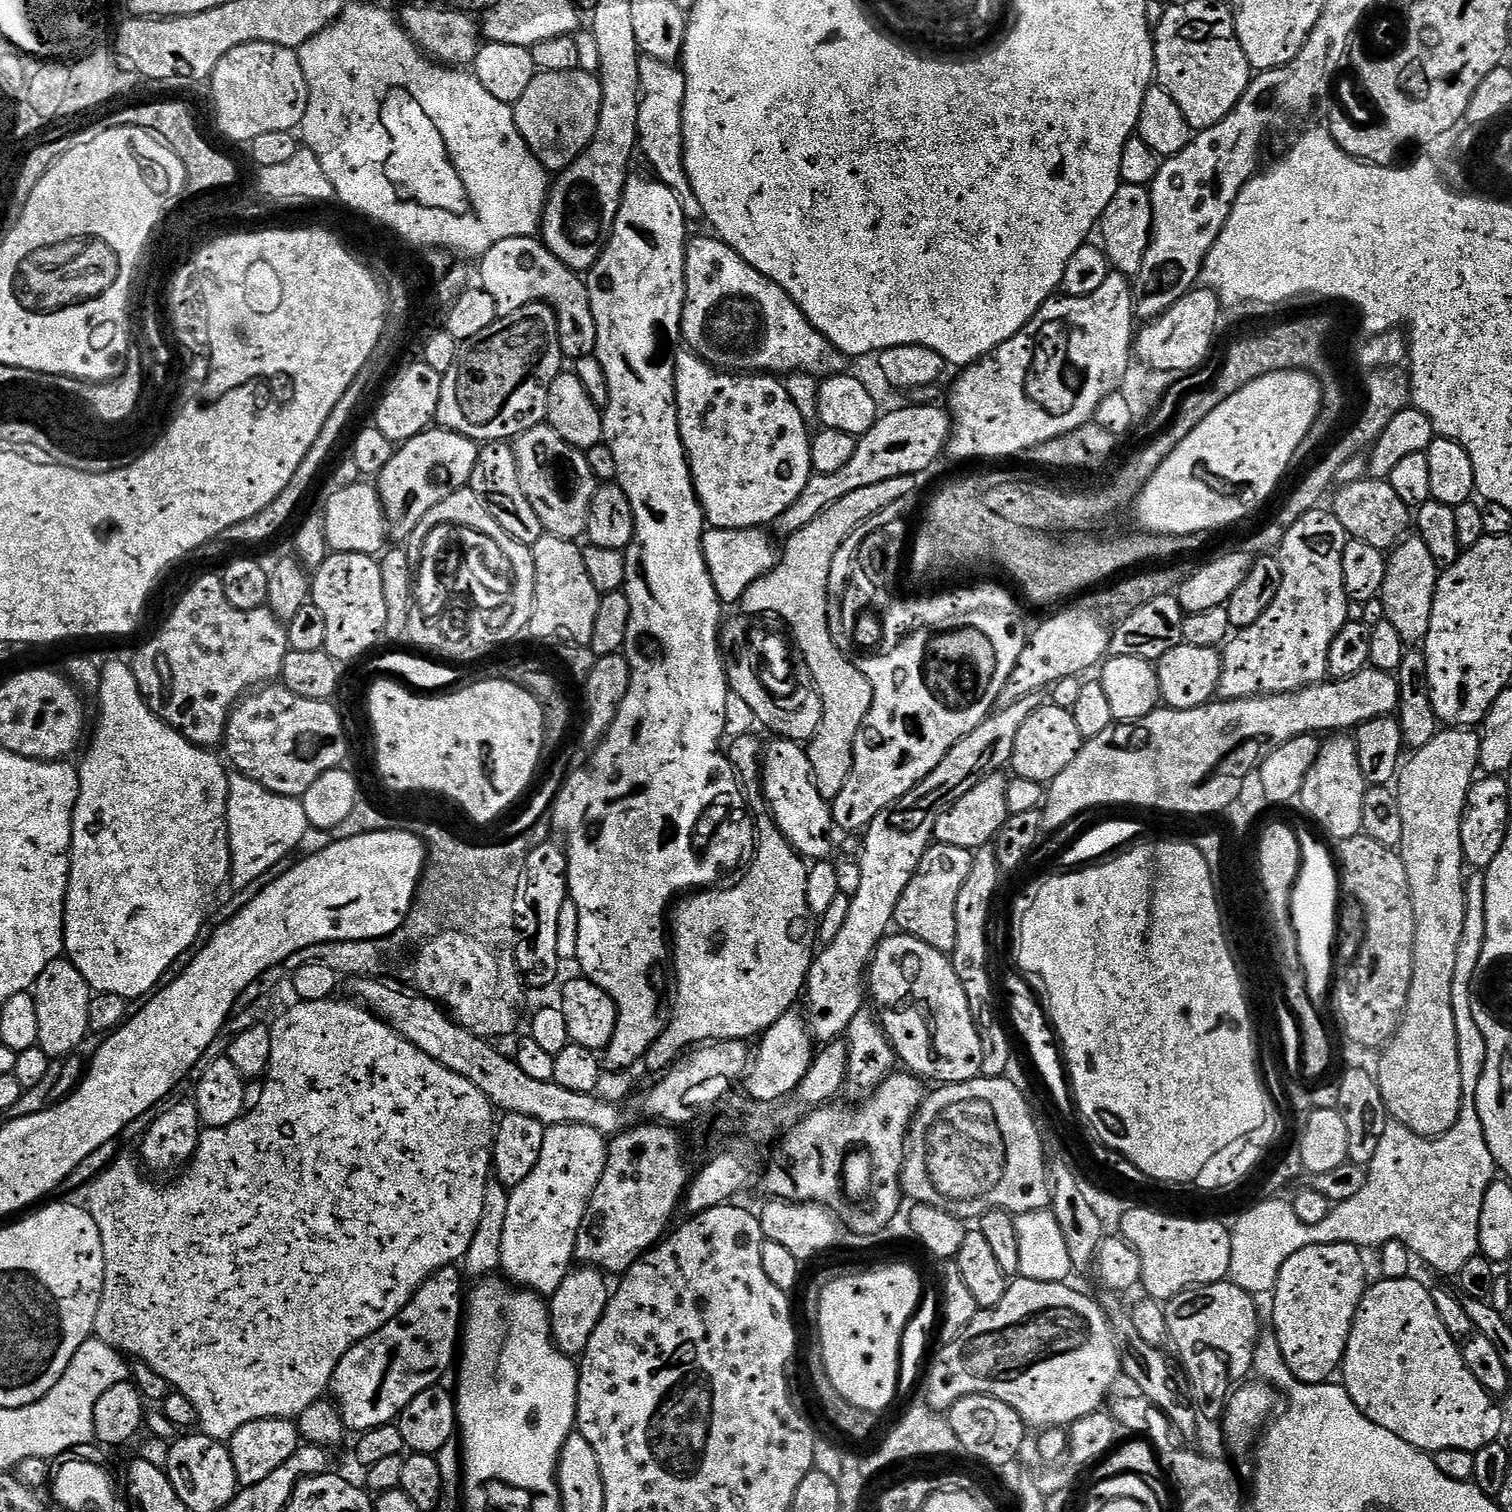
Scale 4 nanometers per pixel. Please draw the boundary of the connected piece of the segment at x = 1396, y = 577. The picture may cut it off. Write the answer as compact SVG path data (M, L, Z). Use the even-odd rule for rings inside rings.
M1418 534L1409 535L1407 538L1400 540L1394 548L1391 549L1388 556L1388 565L1386 566L1386 578L1382 582L1382 590L1380 591L1378 600L1379 603L1384 603L1384 612L1382 612L1383 619L1390 622L1390 626L1394 626L1394 630L1398 630L1398 634L1402 634L1405 645L1416 646L1428 637L1428 631L1430 630L1430 618L1432 617L1432 611L1434 610L1434 594L1436 593L1436 581L1438 579L1438 569L1434 562L1434 554L1430 554L1430 546L1426 546L1426 542Z

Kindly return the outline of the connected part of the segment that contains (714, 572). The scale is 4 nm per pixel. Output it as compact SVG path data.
M710 528L705 531L703 557L706 558L707 569L710 570L711 580L723 605L737 605L745 590L777 563L778 552L775 552L766 533L767 531L759 528Z

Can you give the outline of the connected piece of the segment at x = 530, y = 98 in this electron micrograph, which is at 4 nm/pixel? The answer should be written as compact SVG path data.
M541 71L513 105L515 125L540 164L549 172L561 172L569 167L568 160L575 161L596 136L601 102L601 84L595 73Z

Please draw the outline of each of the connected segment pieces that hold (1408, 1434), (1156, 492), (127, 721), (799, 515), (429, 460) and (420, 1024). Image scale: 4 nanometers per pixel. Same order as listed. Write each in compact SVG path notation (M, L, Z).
M1380 1278L1376 1285L1373 1283L1365 1291L1346 1346L1342 1365L1343 1386L1350 1394L1354 1406L1358 1406L1358 1410L1362 1410L1370 1422L1382 1426L1382 1430L1390 1430L1390 1434L1398 1434L1402 1442L1414 1446L1419 1452L1481 1452L1486 1446L1501 1439L1506 1424L1503 1407L1467 1368L1457 1337L1446 1330L1438 1314L1435 1295L1431 1291L1428 1293L1427 1286L1414 1279Z
M1293 370L1291 372L1271 372L1262 378L1258 378L1254 382L1250 382L1246 386L1242 386L1242 390L1238 390L1238 394L1230 394L1230 398L1226 398L1226 402L1222 402L1222 406L1218 406L1218 410L1213 410L1198 426L1198 430L1191 432L1186 438L1182 438L1182 442L1178 442L1178 446L1166 458L1166 462L1162 462L1162 466L1158 466L1158 470L1152 475L1145 484L1145 488L1141 490L1138 497L1134 501L1136 507L1136 520L1141 524L1143 531L1148 534L1158 536L1198 536L1201 534L1209 534L1208 532L1216 532L1219 528L1228 528L1231 524L1236 524L1239 520L1244 520L1259 504L1264 504L1272 496L1272 491L1280 484L1280 479L1287 474L1288 468L1293 467L1292 459L1298 450L1298 446L1302 446L1302 442L1306 438L1306 434L1312 432L1317 420L1320 419L1322 411L1322 384L1317 377L1313 376L1307 370Z
M112 660L108 665L103 665L98 696L100 721L96 724L96 741L89 746L84 761L78 764L80 794L72 823L72 869L68 872L68 893L64 903L64 952L72 965L80 971L82 978L86 978L93 993L118 994L126 1001L135 1002L139 996L147 997L155 993L161 981L169 975L167 972L176 963L179 965L197 947L196 939L208 920L208 911L212 912L217 907L216 895L219 894L220 887L232 879L232 846L228 833L230 772L225 761L220 761L212 753L215 751L211 747L190 742L181 732L158 718L158 714L154 714L138 686L135 667L129 661L127 664L124 660Z
M908 404L904 409L879 417L875 425L857 441L854 456L838 472L814 474L799 497L776 520L774 528L789 538L834 502L865 486L889 478L923 475L940 456L951 439L951 415L939 405Z
M439 426L410 438L395 449L389 464L379 472L378 491L380 501L384 504L384 515L387 516L389 525L395 529L395 539L396 536L400 539L397 541L407 541L409 530L420 521L422 514L426 514L426 510L438 506L438 502L442 502L442 498L450 498L450 494L454 494L458 489L469 487L479 453L480 448L477 441Z
M360 978L355 981L356 992L373 1013L387 1021L404 1039L421 1048L426 1054L430 1054L432 1060L439 1061L474 1086L478 1086L478 1090L482 1090L482 1094L486 1094L488 1101L497 1109L505 1113L529 1116L545 1126L585 1124L593 1127L605 1138L611 1138L625 1131L624 1116L615 1103L604 1101L599 1095L590 1092L566 1090L566 1086L558 1086L555 1080L530 1078L530 1074L522 1071L511 1055L503 1056L492 1045L495 1043L489 1042L485 1037L474 1035L456 1023L435 1000L429 1000L428 997L419 994L409 994L399 987L391 988L384 983L388 982L381 982L376 978Z

